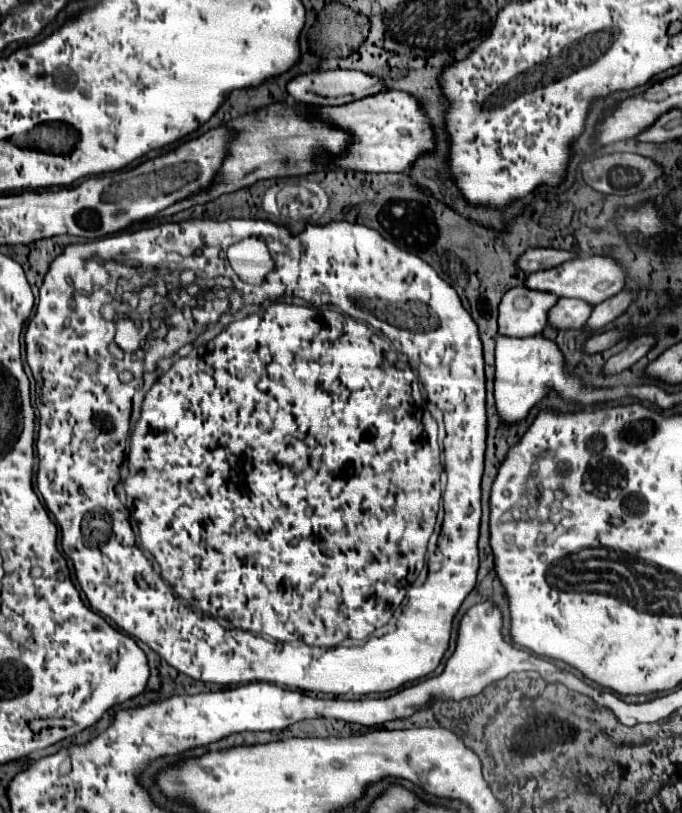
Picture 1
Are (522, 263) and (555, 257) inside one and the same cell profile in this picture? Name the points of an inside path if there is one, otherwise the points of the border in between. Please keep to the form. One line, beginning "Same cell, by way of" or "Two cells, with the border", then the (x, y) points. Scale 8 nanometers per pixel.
Same cell, by way of (524, 258)

